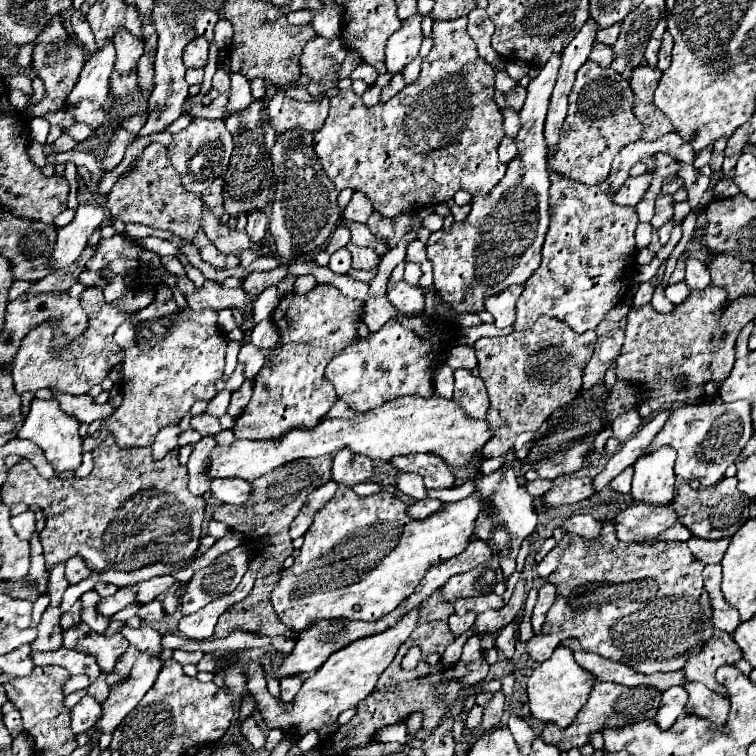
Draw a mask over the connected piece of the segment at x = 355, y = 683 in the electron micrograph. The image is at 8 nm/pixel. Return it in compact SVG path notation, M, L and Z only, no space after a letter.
M414 608L408 612L394 628L384 630L382 634L360 638L348 646L344 646L340 652L334 652L320 670L316 670L310 678L304 680L296 700L292 704L282 704L282 700L274 698L268 688L266 680L262 678L262 664L260 662L248 662L248 692L254 694L258 702L258 710L262 714L262 720L268 728L278 728L284 734L296 730L296 738L302 738L310 730L318 732L320 740L330 738L340 726L338 726L338 716L348 710L358 706L360 700L364 700L376 686L378 676L390 666L394 660L398 648L402 642L412 634L412 630L418 624L420 608Z

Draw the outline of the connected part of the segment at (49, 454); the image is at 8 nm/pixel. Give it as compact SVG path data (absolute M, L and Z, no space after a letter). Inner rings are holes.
M56 398L32 400L32 408L30 408L22 428L18 430L18 438L38 444L44 450L48 462L52 464L52 468L56 472L78 470L78 466L82 464L82 438L78 434L78 428L80 428L80 422L74 416L68 416L66 412L62 412Z

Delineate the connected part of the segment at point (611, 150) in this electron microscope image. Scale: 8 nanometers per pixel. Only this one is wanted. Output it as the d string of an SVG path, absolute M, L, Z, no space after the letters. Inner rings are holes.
M588 60L578 70L558 150L556 156L548 158L548 166L586 186L596 186L600 180L606 180L616 152L642 136L642 124L632 114L632 104L634 94L630 82L614 74L610 68L602 68Z

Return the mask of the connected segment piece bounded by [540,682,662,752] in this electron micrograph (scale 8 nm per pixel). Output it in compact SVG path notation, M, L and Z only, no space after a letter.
M598 682L592 688L588 702L582 706L576 720L568 728L558 728L556 724L548 722L540 736L548 744L554 744L554 746L562 748L564 752L568 752L570 748L580 748L584 744L590 744L590 734L602 732L604 728L622 728L632 722L642 722L642 720L654 718L658 706L660 706L660 696L662 696L662 692L652 686L630 688L630 686L622 686L616 682Z

